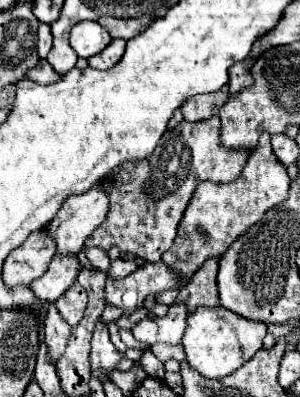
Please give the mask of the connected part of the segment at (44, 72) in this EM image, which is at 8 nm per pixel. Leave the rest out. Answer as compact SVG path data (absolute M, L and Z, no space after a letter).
M41 59L41 63L37 67L33 67L33 71L29 71L27 79L41 83L41 85L51 85L51 83L57 83L61 79L61 75L57 75L53 71L53 67L49 67L49 63L45 59Z

